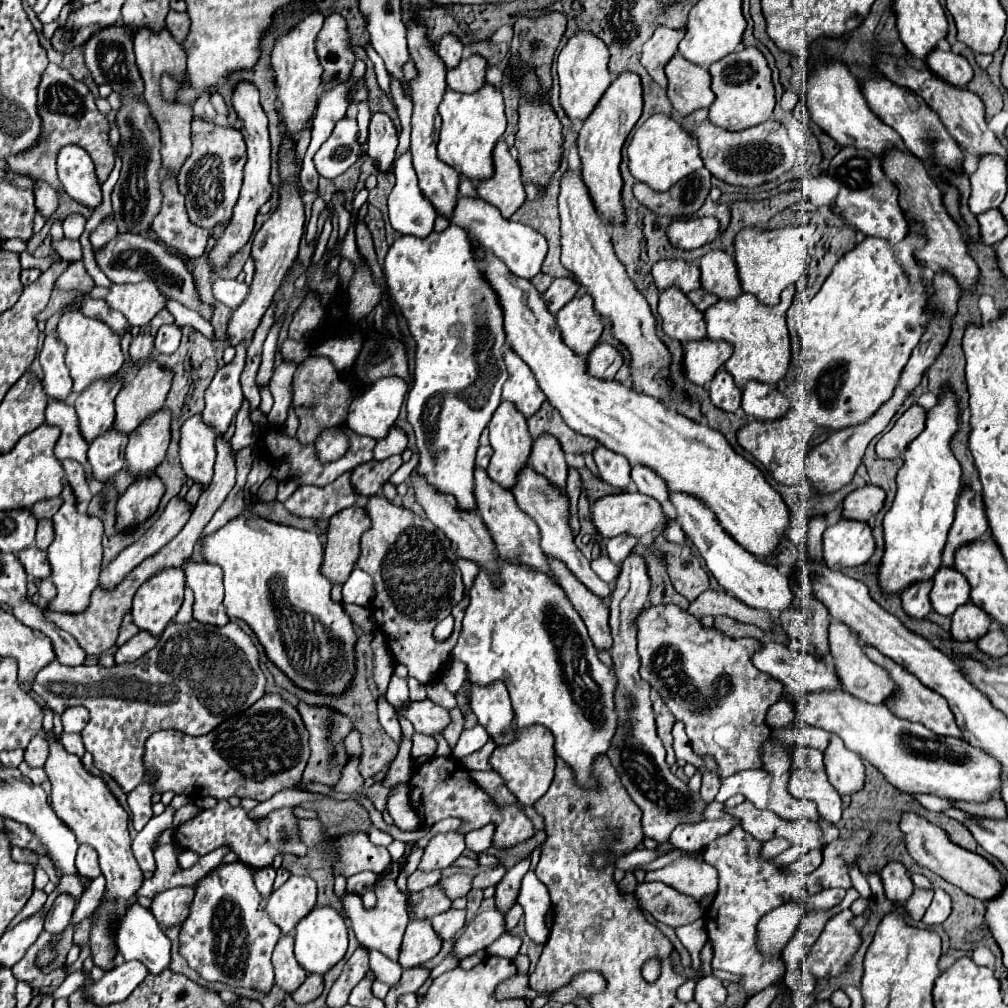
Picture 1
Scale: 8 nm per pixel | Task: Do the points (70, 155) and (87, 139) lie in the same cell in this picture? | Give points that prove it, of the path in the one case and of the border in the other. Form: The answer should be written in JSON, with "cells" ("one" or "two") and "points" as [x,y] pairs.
{"cells":"two","points":[[64,193],[64,186],[60,183],[56,173],[56,161],[60,149],[68,145],[77,145],[87,151],[95,165],[95,174],[101,185]]}

